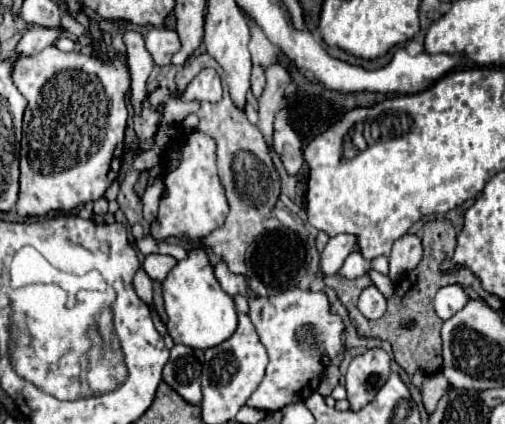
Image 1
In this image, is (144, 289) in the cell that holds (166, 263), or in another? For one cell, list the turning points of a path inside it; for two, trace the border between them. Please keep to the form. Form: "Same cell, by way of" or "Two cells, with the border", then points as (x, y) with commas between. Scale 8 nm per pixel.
Two cells, with the border (141, 268), (147, 273), (147, 276), (151, 278), (152, 281)

